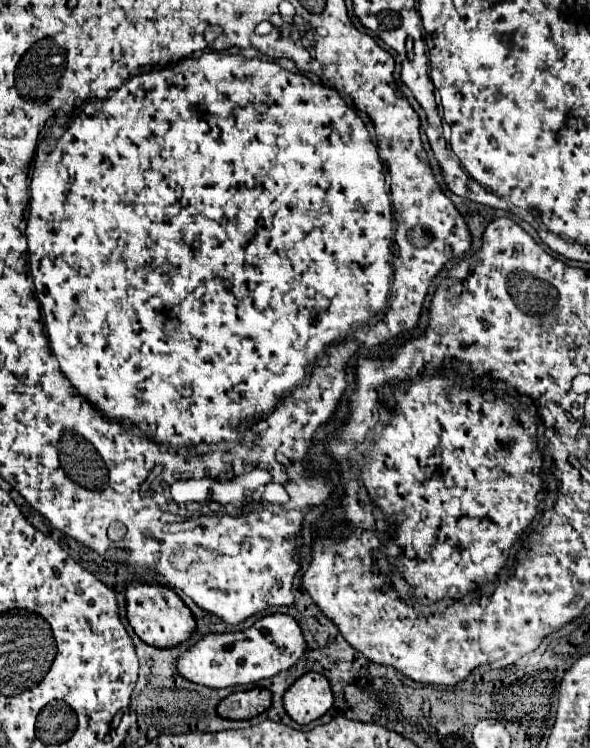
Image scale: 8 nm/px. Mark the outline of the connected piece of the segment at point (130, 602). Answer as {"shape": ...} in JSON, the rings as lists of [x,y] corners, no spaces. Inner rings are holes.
{"shape":[[[157,583],[127,585],[127,619],[137,637],[155,649],[173,649],[197,631],[195,617],[189,607],[179,599],[179,595],[169,587]]]}

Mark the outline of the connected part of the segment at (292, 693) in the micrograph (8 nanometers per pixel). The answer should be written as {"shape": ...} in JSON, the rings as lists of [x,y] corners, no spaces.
{"shape":[[[315,671],[305,673],[287,689],[287,693],[283,695],[283,705],[293,721],[307,725],[331,709],[331,685],[323,675]]]}

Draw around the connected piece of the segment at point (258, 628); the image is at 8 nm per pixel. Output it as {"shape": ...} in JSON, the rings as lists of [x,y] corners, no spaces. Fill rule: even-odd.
{"shape":[[[273,613],[259,619],[253,627],[245,631],[223,633],[223,635],[213,633],[203,637],[195,647],[191,647],[191,651],[179,657],[177,671],[181,677],[193,683],[213,689],[223,689],[233,685],[255,683],[259,679],[287,671],[301,659],[305,651],[307,651],[307,641],[303,637],[299,623],[291,615]]]}

